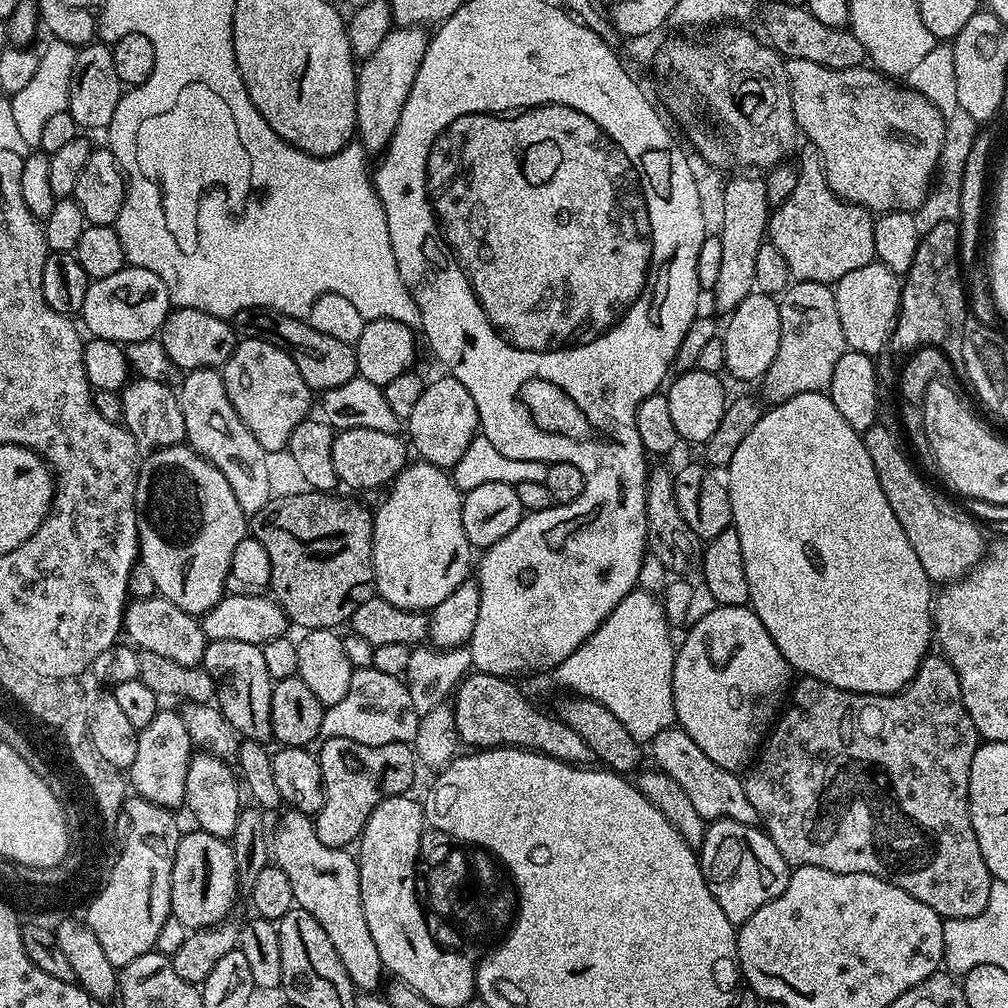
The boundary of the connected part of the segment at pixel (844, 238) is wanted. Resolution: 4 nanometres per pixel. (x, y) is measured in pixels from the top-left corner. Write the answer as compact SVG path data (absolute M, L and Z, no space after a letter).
M808 142L803 148L804 145L798 152L800 164L794 194L771 213L770 243L786 258L786 266L790 266L796 280L832 286L846 278L850 270L876 260L874 216L867 208L838 198L826 182L816 147Z

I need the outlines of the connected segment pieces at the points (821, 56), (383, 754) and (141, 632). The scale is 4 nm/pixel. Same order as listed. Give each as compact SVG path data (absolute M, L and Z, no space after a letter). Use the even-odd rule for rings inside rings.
M772 4L765 7L764 28L768 31L767 43L788 60L818 62L827 68L859 68L865 63L866 53L862 42L851 30L826 26L810 14L807 7L796 4Z
M330 738L319 745L318 759L322 766L324 805L322 810L316 813L314 823L318 838L325 846L347 849L349 846L355 845L359 841L360 835L364 833L364 827L370 814L380 805L381 800L385 796L405 795L412 784L414 752L407 744L366 746L362 742L350 742L350 738Z
M155 595L136 598L125 607L123 631L137 649L153 651L180 666L197 667L203 661L209 639L205 636L200 620L186 610L174 606L165 596Z

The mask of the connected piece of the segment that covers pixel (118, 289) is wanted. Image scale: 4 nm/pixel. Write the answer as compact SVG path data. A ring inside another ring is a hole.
M125 266L118 274L110 278L93 280L86 290L82 317L83 327L92 331L97 340L115 340L131 342L133 340L151 340L159 333L170 311L170 301L166 282L150 270Z

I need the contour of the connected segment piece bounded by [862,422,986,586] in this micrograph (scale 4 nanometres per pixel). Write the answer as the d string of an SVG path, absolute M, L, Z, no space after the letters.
M877 422L862 435L866 454L870 454L878 482L882 482L886 502L890 502L890 510L894 510L898 522L902 522L902 530L906 530L906 538L910 538L910 546L914 546L914 554L918 554L918 562L922 562L922 570L926 570L929 581L933 585L943 586L965 576L986 555L986 543L984 544L984 536L980 533L981 525L975 519L955 516L940 508L939 502L932 497L931 490L924 485L923 478L904 457L899 438L884 422Z

